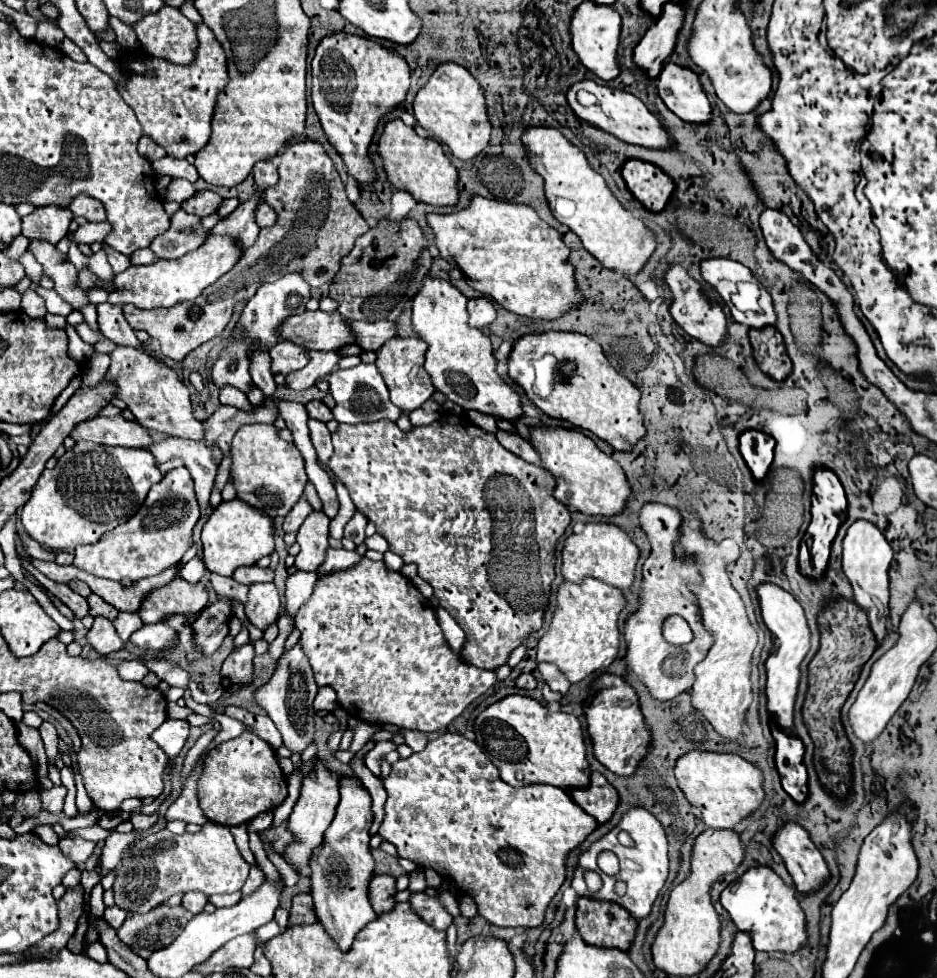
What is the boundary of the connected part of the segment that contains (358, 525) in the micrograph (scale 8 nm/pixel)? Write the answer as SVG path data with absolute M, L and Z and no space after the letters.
M356 512L354 518L346 524L344 528L344 538L350 538L354 544L362 544L364 542L364 528L368 524L368 518L362 512Z

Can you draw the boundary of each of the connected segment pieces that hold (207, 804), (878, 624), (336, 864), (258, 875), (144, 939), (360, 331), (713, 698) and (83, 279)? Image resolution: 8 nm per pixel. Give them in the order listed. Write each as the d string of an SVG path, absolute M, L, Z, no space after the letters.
M244 732L238 738L216 746L208 754L198 782L200 808L208 820L224 826L248 824L260 812L268 812L280 806L286 796L286 776L276 762L276 752L268 742L252 732Z
M858 520L854 522L844 538L844 550L842 550L842 572L848 578L852 586L852 602L858 604L866 614L870 622L870 630L876 636L876 642L882 644L886 638L886 618L888 618L888 568L892 562L892 548L886 542L884 534L870 522Z
M342 778L340 780L340 804L336 816L328 830L324 832L324 842L310 856L310 884L314 898L314 912L318 924L328 932L342 952L352 948L354 936L378 914L374 912L368 896L368 884L374 876L374 858L370 854L370 794L360 786L358 780Z
M252 866L250 868L250 876L248 876L248 882L242 886L242 896L254 892L260 884L262 884L262 878L264 878L264 872L260 866Z
M158 906L150 914L128 916L118 930L118 938L138 956L150 958L154 950L170 946L190 918L192 914L182 906Z
M352 322L352 330L356 334L356 344L362 350L378 350L386 340L396 336L396 324L382 322Z
M686 514L682 524L682 536L678 542L678 554L690 554L696 560L698 572L702 574L702 584L692 586L694 594L698 596L702 622L708 632L714 636L714 646L710 648L708 656L696 666L696 682L692 686L692 706L704 714L704 718L714 726L714 730L728 738L736 740L742 734L746 712L752 704L752 684L750 684L750 664L752 654L758 644L756 630L752 628L744 602L740 594L732 588L726 566L738 560L736 546L726 550L722 544L708 540L702 530L694 530L690 524L690 514Z
M78 273L78 278L76 280L76 286L80 290L92 290L92 288L104 288L106 292L114 292L114 282L106 282L106 280L101 280L93 273Z

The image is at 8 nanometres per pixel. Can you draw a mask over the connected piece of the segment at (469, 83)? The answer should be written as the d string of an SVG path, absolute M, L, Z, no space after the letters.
M448 62L440 64L428 84L416 94L414 100L414 116L418 126L430 130L434 140L446 144L452 154L460 160L476 158L490 142L490 120L488 120L488 104L484 98L482 84L460 64Z

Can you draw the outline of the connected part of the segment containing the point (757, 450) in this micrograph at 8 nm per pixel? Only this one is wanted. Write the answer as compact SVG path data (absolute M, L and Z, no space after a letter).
M746 430L740 436L740 452L754 478L766 478L774 458L774 438L758 430Z

